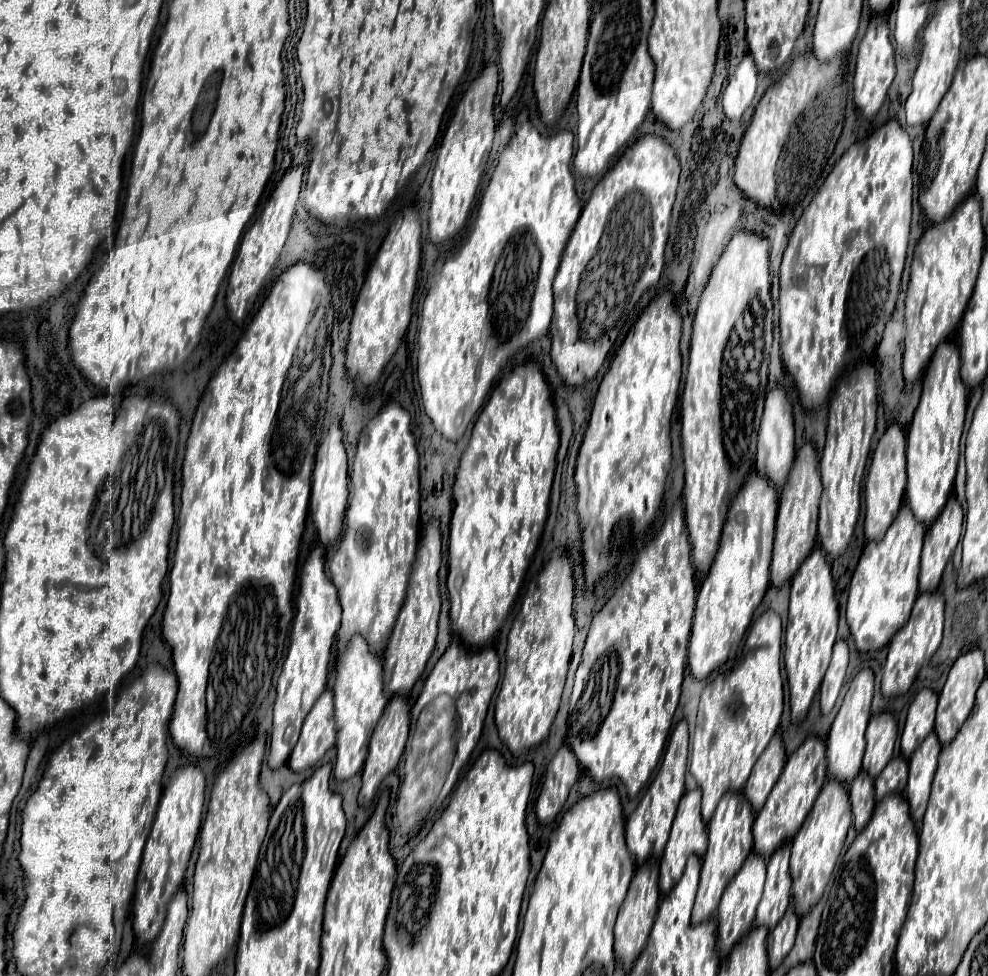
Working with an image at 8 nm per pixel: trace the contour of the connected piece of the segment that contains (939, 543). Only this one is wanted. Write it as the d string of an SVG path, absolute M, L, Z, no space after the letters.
M949 497L945 509L929 527L921 553L921 573L919 573L919 591L935 591L941 573L953 555L953 549L961 535L963 509L955 497Z

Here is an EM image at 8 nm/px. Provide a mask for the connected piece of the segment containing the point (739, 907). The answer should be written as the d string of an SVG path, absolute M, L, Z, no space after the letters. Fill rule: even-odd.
M751 851L749 857L745 859L743 867L737 871L737 875L727 885L727 889L725 889L723 897L721 897L719 909L717 909L719 951L721 951L723 957L731 951L735 941L739 941L739 937L743 937L743 933L747 933L747 929L753 925L755 909L757 909L757 903L759 903L761 893L763 893L763 881L765 881L765 861L763 861L763 857L759 857L759 855L755 855Z

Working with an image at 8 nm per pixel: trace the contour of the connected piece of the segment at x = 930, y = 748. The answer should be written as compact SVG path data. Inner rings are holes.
M929 733L909 759L909 783L905 789L905 797L909 801L911 817L915 823L921 823L923 813L927 809L927 799L937 769L939 751L941 751L939 739L935 737L935 733Z

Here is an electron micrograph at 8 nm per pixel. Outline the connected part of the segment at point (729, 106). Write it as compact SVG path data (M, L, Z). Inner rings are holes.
M745 55L729 77L723 91L723 111L731 121L739 121L743 111L751 105L757 87L757 67L751 55Z

